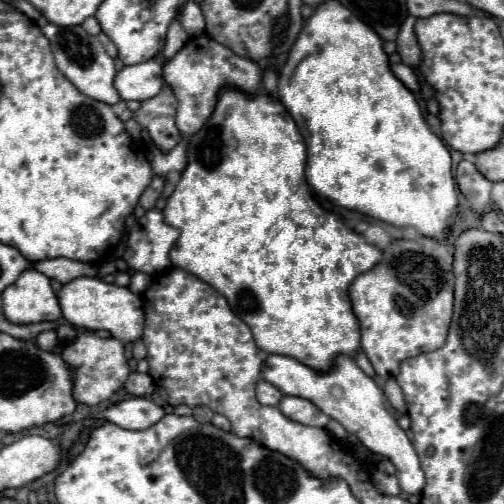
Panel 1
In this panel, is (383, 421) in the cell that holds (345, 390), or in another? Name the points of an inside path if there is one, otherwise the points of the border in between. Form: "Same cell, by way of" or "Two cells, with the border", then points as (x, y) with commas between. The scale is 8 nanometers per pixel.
Same cell, by way of (355, 397), (367, 416)

